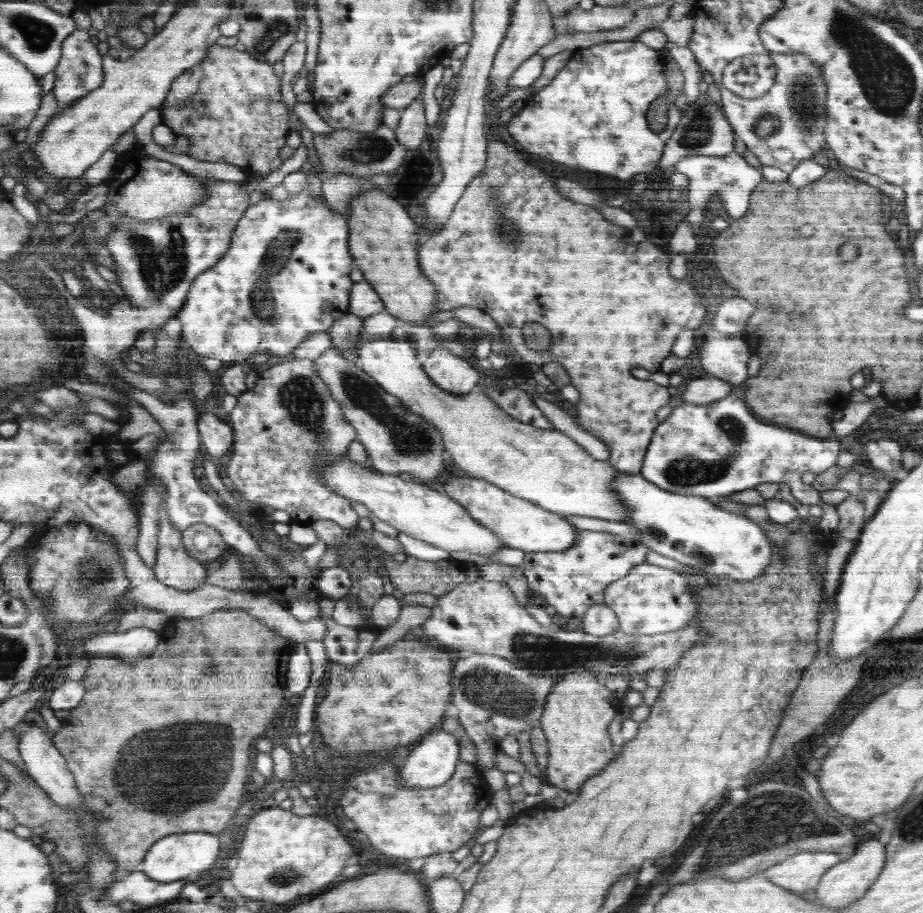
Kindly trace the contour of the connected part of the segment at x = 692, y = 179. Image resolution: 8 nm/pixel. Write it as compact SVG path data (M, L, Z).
M735 152L726 154L726 156L703 156L702 154L686 156L674 168L676 168L675 172L689 178L689 186L685 190L683 199L689 203L690 208L684 220L692 224L702 223L705 212L710 210L708 202L714 198L718 204L722 204L732 218L744 216L744 210L749 206L752 191L763 181L761 168L749 165L742 155Z

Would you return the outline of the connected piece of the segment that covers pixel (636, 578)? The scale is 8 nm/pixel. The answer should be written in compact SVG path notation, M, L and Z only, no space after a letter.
M644 562L629 570L628 574L620 580L615 580L606 586L603 604L616 612L620 622L620 632L637 636L656 635L682 629L693 622L696 614L698 614L698 600L695 600L694 593L697 592L691 590L691 586L683 574Z

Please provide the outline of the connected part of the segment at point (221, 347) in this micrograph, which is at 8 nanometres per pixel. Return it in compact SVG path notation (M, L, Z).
M308 189L288 196L283 202L273 199L262 200L245 210L245 216L238 221L236 231L233 233L232 244L221 261L213 269L206 270L206 273L194 280L188 298L176 316L181 324L181 340L184 340L194 352L200 354L204 359L216 358L216 360L231 364L242 362L257 352L264 351L284 360L294 359L294 354L298 354L300 342L310 342L310 338L314 338L314 334L322 334L325 330L332 328L334 322L349 313L349 297L353 292L354 274L356 274L355 259L349 250L348 211L333 212L333 207L326 203L324 196L315 200Z

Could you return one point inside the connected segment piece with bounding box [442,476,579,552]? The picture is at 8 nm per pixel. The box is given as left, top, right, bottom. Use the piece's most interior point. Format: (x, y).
(521, 524)

